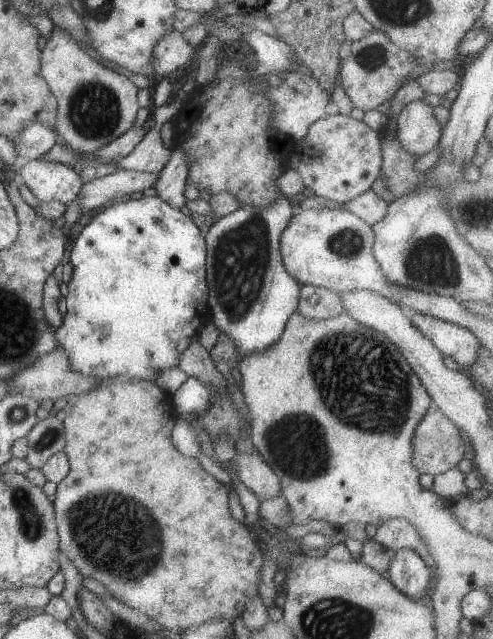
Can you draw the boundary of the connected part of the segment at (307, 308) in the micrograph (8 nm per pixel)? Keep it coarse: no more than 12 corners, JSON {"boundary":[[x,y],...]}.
{"boundary":[[300,285],[296,311],[323,320],[343,312],[338,294]]}

